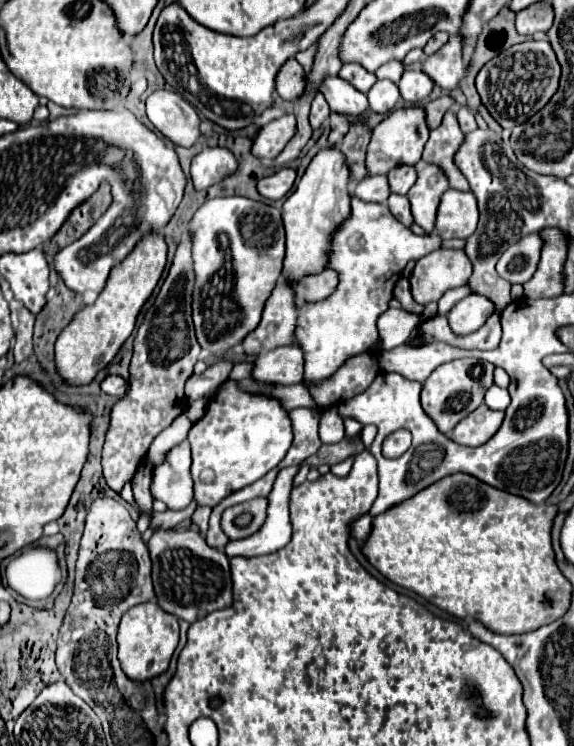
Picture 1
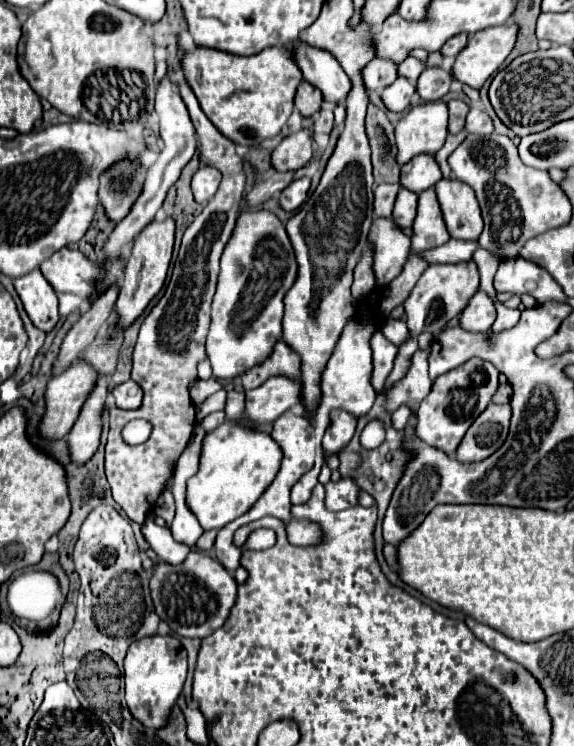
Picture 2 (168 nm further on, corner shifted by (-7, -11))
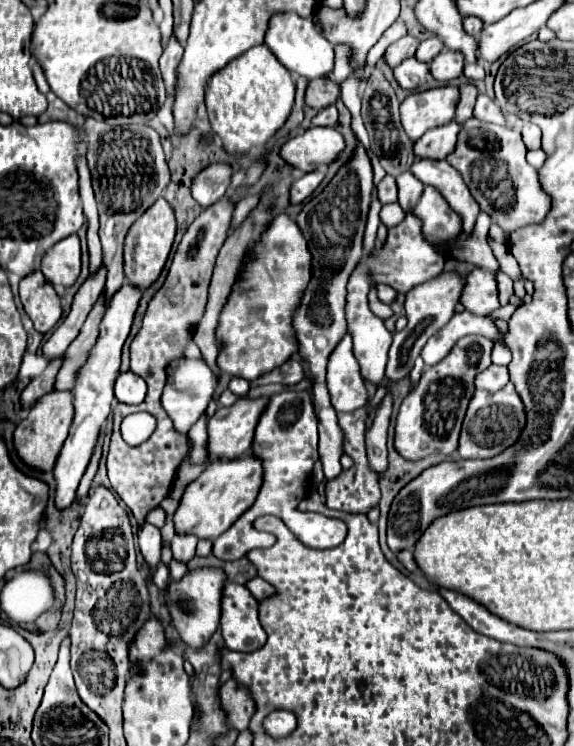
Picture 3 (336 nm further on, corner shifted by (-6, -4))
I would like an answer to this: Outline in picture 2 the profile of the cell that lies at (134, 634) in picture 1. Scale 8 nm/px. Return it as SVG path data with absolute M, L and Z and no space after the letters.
M150 636L134 642L124 660L124 680L126 680L126 704L132 718L136 718L146 728L166 728L170 724L172 708L182 692L186 680L188 664L186 650L174 636Z

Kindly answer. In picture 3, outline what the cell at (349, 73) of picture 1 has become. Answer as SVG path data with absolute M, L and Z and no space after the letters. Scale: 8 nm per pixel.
M407 35L407 37L403 37L403 43L393 43L391 47L387 47L387 51L383 53L383 61L391 69L395 69L401 61L405 61L407 57L413 57L417 45L419 45L419 39Z

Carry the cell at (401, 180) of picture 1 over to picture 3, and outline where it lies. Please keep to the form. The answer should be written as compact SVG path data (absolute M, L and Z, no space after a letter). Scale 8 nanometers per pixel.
M451 121L439 129L427 131L413 147L415 159L431 159L431 161L443 161L455 147L457 133L461 125Z

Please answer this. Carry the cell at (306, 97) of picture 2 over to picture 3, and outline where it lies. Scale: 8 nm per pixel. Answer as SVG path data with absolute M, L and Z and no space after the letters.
M329 77L315 79L305 89L305 105L313 109L325 109L337 99L337 95L339 95L339 85L333 79Z

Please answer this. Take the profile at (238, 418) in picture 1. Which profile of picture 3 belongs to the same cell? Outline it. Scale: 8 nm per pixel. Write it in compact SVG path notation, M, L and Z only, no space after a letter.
M253 453L237 459L215 459L203 473L191 481L179 501L179 509L173 515L175 529L181 533L195 533L201 539L219 537L227 531L239 515L243 515L255 501L259 487L263 485L263 461Z

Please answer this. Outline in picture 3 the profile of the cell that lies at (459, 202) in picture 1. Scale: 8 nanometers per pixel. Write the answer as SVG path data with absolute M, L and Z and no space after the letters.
M415 161L411 167L411 173L417 175L417 179L423 185L433 185L445 201L451 205L451 209L461 217L461 225L465 233L471 233L475 219L479 215L479 205L471 197L469 187L465 185L459 171L455 171L447 161Z

